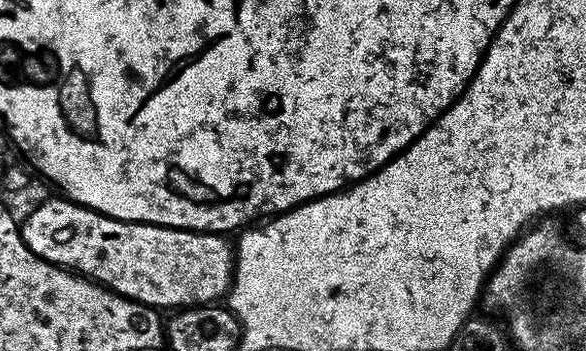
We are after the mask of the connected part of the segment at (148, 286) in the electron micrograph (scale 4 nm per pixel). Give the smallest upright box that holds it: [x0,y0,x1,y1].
[19,199,235,311]

